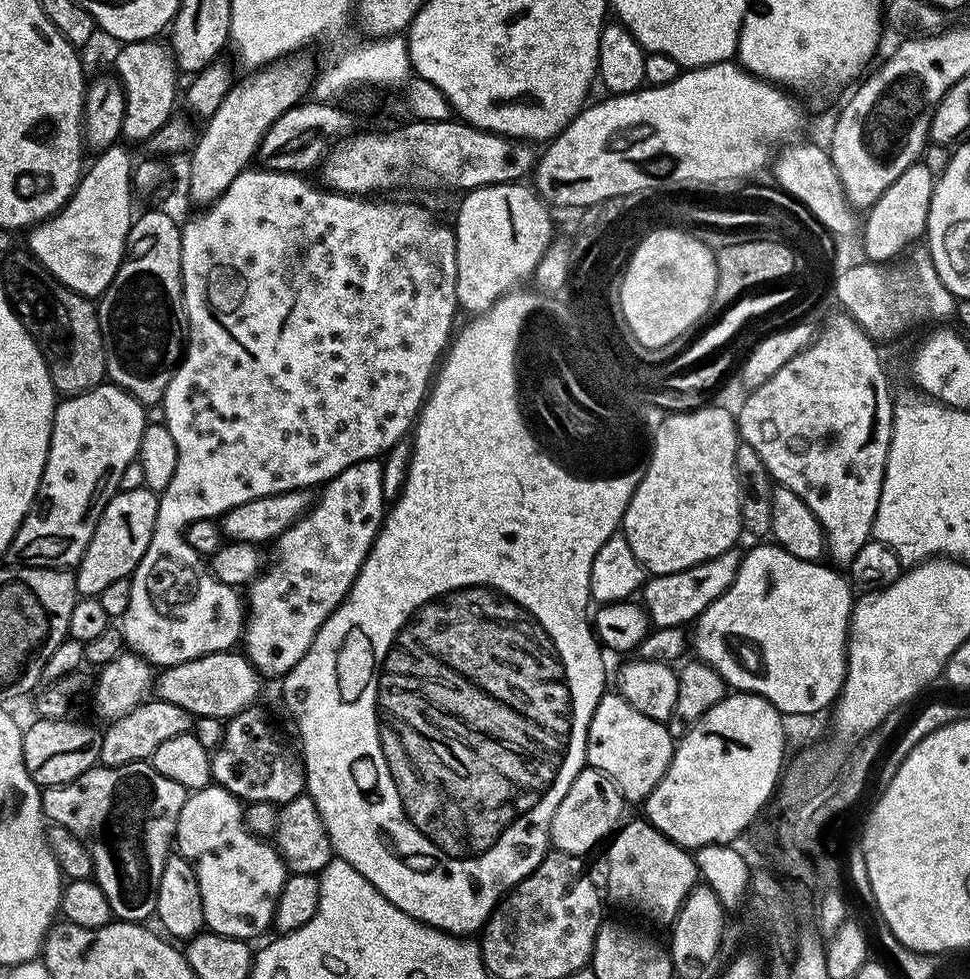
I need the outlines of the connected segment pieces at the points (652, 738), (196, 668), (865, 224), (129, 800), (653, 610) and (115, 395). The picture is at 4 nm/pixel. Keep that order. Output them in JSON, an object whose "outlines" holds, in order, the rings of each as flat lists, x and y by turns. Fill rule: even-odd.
{"outlines":[[[605,694,598,702,586,734,586,764,609,776,625,801,648,799,654,786,662,782,673,751,674,738,668,732,667,723,646,718,642,710,634,710,634,706,619,694]],[[236,650,206,654,190,662,182,662,173,668,165,668,155,677,154,696,157,700,174,702,182,706,193,718,205,716,208,720,227,721,242,710,257,703,262,677,247,656]],[[923,162,912,164,907,170,898,177,898,182,894,182,894,186,890,186,882,194,882,198,878,198,867,209,865,218,862,220,862,232,864,228,864,252,869,261,872,262,888,262,893,258,899,257,913,242,925,235,928,227,928,211,930,210,930,202,932,201,932,191,936,185,934,176,927,169]],[[139,760,138,762,134,762,133,764,127,764,126,766,114,766,113,768,106,768,106,767,103,767,103,766,93,766,91,768,87,768,87,770,84,771,78,778,74,778,68,784,61,784,59,788,45,788,45,789,43,789,42,795,43,795,43,804,44,804,44,815,46,815,47,819,49,821,51,821,51,823,53,825,65,828,66,830,70,830,71,832,75,832,77,836,79,836,81,838,87,838,89,841,97,840,97,842,101,844,100,852,104,856,112,856,112,855,115,854,115,852,117,852,117,854,120,855,122,859,132,860,132,876,104,876,102,878,99,877,98,883,100,885,100,889,102,890,102,894,106,894,106,902,110,902,110,910,112,911,113,917,115,917,116,920,130,920,130,921,133,921,133,922,147,921,147,919,146,919,147,916,151,917,153,915,153,913,155,913,155,910,156,910,156,899,158,898,158,882,162,878,162,870,166,866,166,862,168,861,168,857,169,857,170,853,173,851,174,837,176,835,176,827,178,826,178,818,182,814,182,806,184,805,185,802,188,801,188,798,189,798,189,795,190,795,189,789,182,787,178,782,170,782,170,778,162,778,162,774,158,774,158,770,154,770,154,766,151,764,151,762,145,762,145,761],[131,820,132,820,132,824,133,824,134,827,140,828,140,832,136,832,136,833,133,834,132,841,130,841,129,844,120,844,128,836,127,830,124,829,124,824,130,823]],[[732,549,723,552,718,558,699,563,698,566,647,579,640,596,641,599,644,598,642,604,649,621,657,628,685,627,693,623,733,584,741,559,741,553,737,549]],[[111,382,100,384,89,392,61,399,57,403,52,419,48,457,36,491,36,500,8,547,7,559,13,565,26,568,75,569,82,554,86,554,86,546,90,546,90,538,102,510,119,489,122,472,132,460,139,457,146,423,144,412,145,405,131,396,125,388,119,388]]]}

